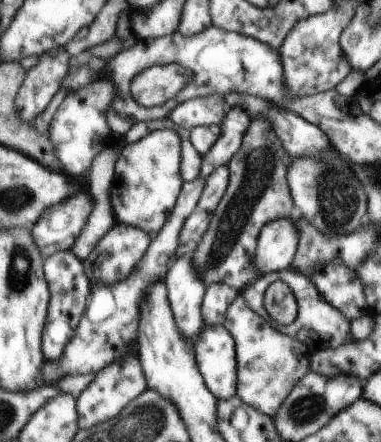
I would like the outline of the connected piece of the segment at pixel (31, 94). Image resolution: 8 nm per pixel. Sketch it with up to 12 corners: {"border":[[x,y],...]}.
{"border":[[65,45],[39,57],[16,97],[21,121],[32,123],[63,87]]}

